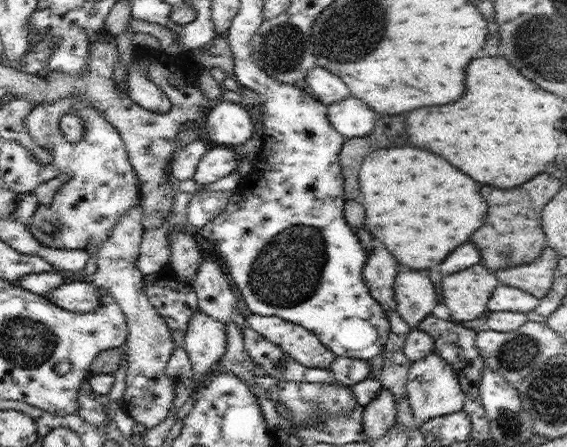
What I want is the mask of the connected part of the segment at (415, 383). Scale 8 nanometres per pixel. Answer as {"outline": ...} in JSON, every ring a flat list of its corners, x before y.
{"outline":[[436,351,412,363,406,392,410,409,419,423,463,410,465,394,460,387,458,375,454,372,454,367]]}

